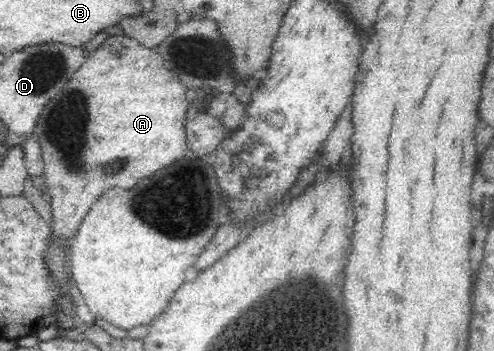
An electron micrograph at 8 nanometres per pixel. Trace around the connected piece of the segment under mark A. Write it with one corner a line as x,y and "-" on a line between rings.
109,36
94,53
88,55
84,65
68,81
66,89
44,106
34,133
34,138
41,145
44,160
42,177
46,192
50,194
51,207
48,249
44,251
42,260
46,274
56,290
56,296
52,299
54,320
62,331
73,330
81,323
70,293
74,283
70,249
84,216
108,189
132,189
132,185
136,185
140,179
150,177
158,169
164,169
172,165
172,161
178,161
186,155
184,117
189,106
186,105
184,87
176,73
164,69
162,58
154,49
146,48
128,36

